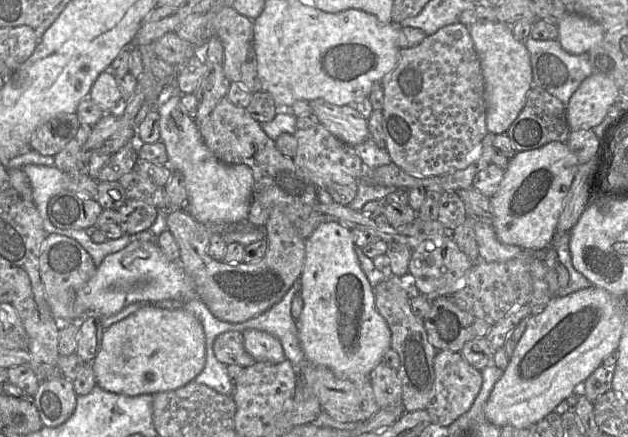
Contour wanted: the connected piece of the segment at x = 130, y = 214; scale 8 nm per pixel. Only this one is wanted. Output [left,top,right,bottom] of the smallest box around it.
[117,199,158,235]

